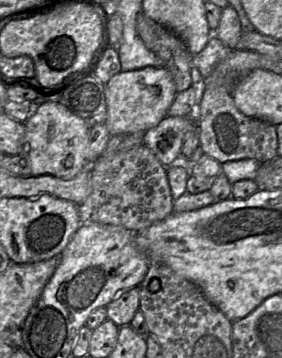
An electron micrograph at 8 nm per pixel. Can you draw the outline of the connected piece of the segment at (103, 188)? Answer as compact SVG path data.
M144 144L129 150L117 152L115 155L101 155L95 162L88 164L91 171L91 193L78 206L81 224L101 223L122 226L132 232L141 232L152 224L164 220L173 213L173 199L164 165Z

